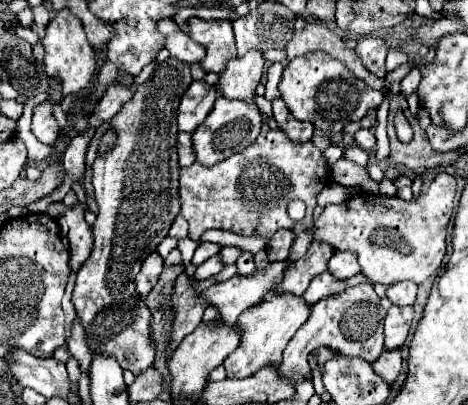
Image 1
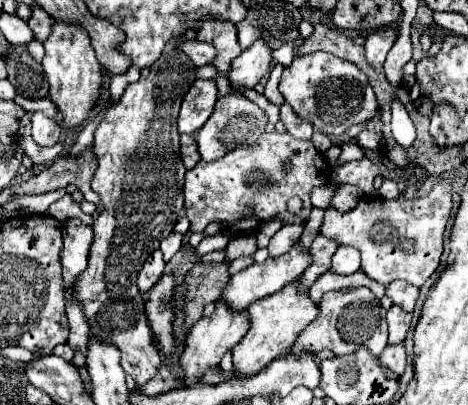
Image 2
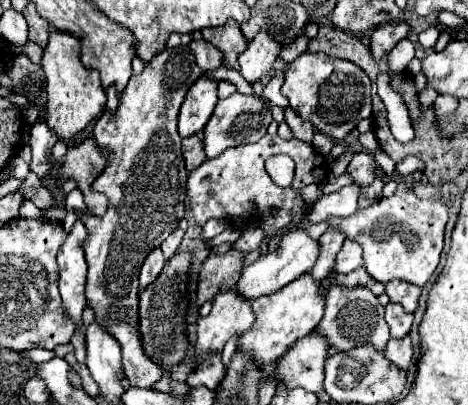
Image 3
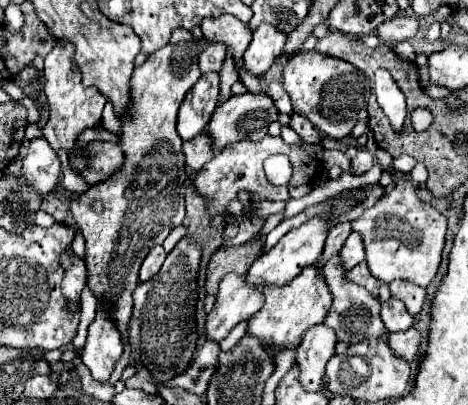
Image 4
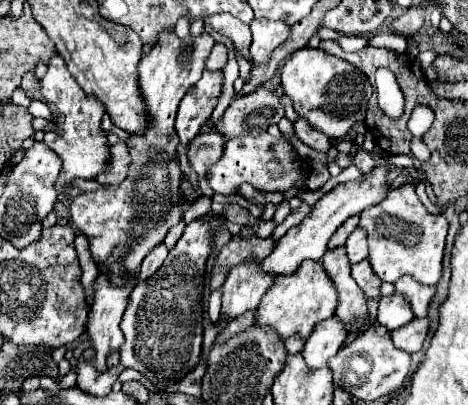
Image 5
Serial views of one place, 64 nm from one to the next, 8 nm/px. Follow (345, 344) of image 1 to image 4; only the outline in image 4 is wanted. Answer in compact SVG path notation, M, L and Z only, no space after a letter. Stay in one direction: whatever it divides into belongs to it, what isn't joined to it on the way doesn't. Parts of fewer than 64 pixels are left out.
M340 258L328 260L328 264L324 266L324 278L326 278L326 284L332 294L332 306L324 318L324 324L336 332L338 342L346 342L350 346L350 344L358 344L364 338L386 338L388 336L388 328L384 326L384 322L380 318L378 298L374 298L366 288L346 282L342 278Z

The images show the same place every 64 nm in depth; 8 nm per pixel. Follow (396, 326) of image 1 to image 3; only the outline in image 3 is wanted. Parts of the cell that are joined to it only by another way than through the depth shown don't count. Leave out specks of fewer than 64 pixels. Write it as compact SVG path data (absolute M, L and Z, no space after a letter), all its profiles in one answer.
M388 304L386 306L386 322L390 326L390 336L392 338L404 338L412 326L414 316L404 312L404 308L400 308L400 304Z

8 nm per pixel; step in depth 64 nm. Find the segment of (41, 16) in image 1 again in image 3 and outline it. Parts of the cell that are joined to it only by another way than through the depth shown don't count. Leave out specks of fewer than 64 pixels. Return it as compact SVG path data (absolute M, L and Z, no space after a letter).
M28 2L26 10L24 10L26 22L28 22L28 40L40 44L42 48L48 44L48 36L50 36L50 24L48 20L40 18L36 6L32 2Z

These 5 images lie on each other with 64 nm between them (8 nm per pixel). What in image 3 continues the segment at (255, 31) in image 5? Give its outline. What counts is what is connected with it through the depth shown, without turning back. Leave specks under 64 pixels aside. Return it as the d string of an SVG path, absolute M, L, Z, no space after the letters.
M260 32L260 36L256 36L248 44L248 48L238 56L240 74L244 76L244 80L250 82L250 84L254 84L262 76L270 74L272 64L278 58L280 48L282 46L272 36L268 36L266 32Z

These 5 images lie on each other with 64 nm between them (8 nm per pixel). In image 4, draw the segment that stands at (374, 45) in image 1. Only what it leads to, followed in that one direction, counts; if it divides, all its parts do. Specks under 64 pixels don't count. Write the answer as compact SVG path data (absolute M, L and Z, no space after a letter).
M392 18L390 24L380 24L376 28L376 36L380 38L380 46L394 46L402 40L412 38L418 32L418 20L414 18Z

